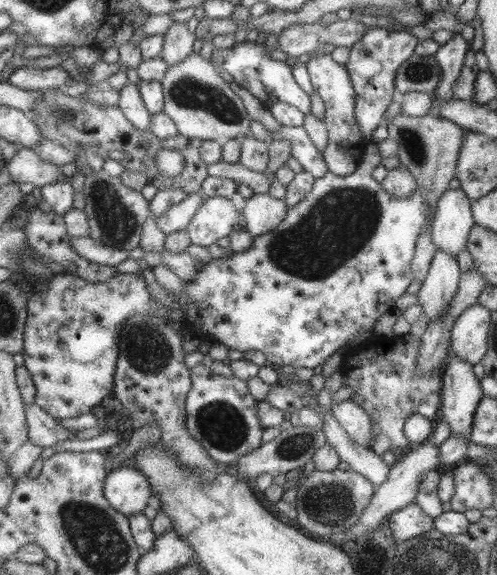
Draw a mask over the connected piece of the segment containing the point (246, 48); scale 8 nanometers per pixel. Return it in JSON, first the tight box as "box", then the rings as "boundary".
{"box":[211,41,310,114],"boundary":[[[243,41],[237,43],[229,50],[211,51],[211,62],[219,69],[227,72],[232,78],[233,82],[239,87],[246,89],[253,97],[256,97],[263,106],[270,106],[277,101],[283,101],[296,107],[304,114],[310,111],[310,98],[305,94],[292,77],[291,67],[286,65],[284,61],[276,61],[271,59],[265,53],[265,44],[263,47],[257,45],[257,42]]]}

